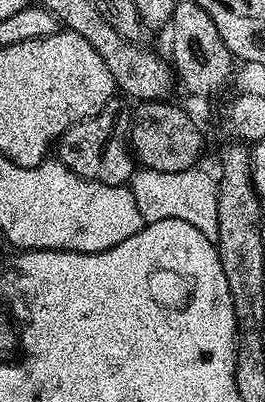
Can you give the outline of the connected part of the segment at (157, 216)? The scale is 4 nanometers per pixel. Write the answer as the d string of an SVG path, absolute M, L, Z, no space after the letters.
M142 167L135 170L129 181L132 197L136 197L136 209L140 209L143 224L156 221L188 221L204 237L217 240L218 213L216 201L218 200L218 185L213 174L206 171L191 169L180 173L160 173L160 169Z

